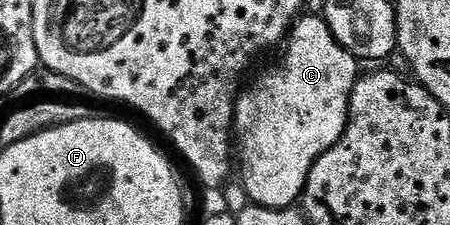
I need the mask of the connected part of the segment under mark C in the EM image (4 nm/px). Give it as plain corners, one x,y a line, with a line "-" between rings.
324,16
298,17
287,34
284,49
281,62
238,96
237,108
233,111
239,165
241,161
241,181
245,184
246,195
250,197
248,200
265,209
291,209
300,202
311,167
317,162
319,155
335,147
335,143
343,135
349,118
349,96
359,76
357,58
352,57
338,43

